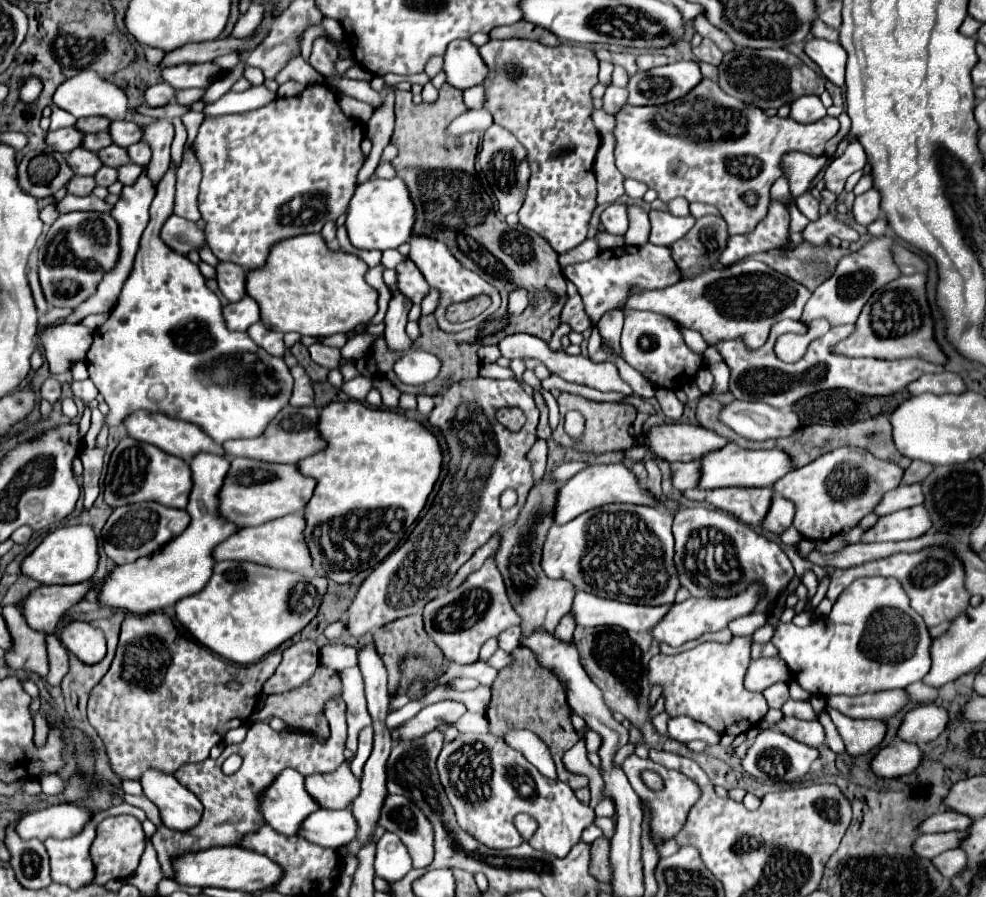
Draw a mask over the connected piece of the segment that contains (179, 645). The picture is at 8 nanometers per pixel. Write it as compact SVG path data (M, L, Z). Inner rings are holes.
M148 613L144 617L126 615L112 667L92 689L88 701L88 721L106 747L114 775L118 775L120 779L140 779L142 773L148 769L158 769L172 775L184 763L204 761L210 749L224 741L226 731L248 721L250 713L258 705L264 681L276 671L280 659L282 653L272 651L264 659L248 667L234 665L230 661L224 661L216 653L212 655L204 645L196 643L194 639L182 637L172 619L162 613ZM164 647L170 655L168 663L164 663ZM230 675L232 681L240 683L240 689L226 687Z

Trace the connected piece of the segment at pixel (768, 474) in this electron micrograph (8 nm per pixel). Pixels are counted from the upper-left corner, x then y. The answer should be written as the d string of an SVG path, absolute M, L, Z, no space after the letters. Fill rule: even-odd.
M726 443L722 449L710 451L700 459L700 489L716 489L716 487L770 487L776 479L784 477L792 471L792 461L780 449L742 449L734 443ZM752 483L752 485L738 485Z

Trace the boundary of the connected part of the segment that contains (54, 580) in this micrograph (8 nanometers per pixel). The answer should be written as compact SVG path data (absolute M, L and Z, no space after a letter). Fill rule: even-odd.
M90 525L60 527L44 537L44 541L22 561L20 571L24 577L40 585L74 585L88 581L98 565L98 543Z

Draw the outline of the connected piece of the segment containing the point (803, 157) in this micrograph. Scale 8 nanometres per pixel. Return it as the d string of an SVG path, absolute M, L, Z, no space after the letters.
M792 151L792 153L786 153L782 157L780 169L782 169L784 177L788 179L792 193L802 193L808 189L810 181L824 167L824 163L826 163L826 155L810 157L806 153Z

